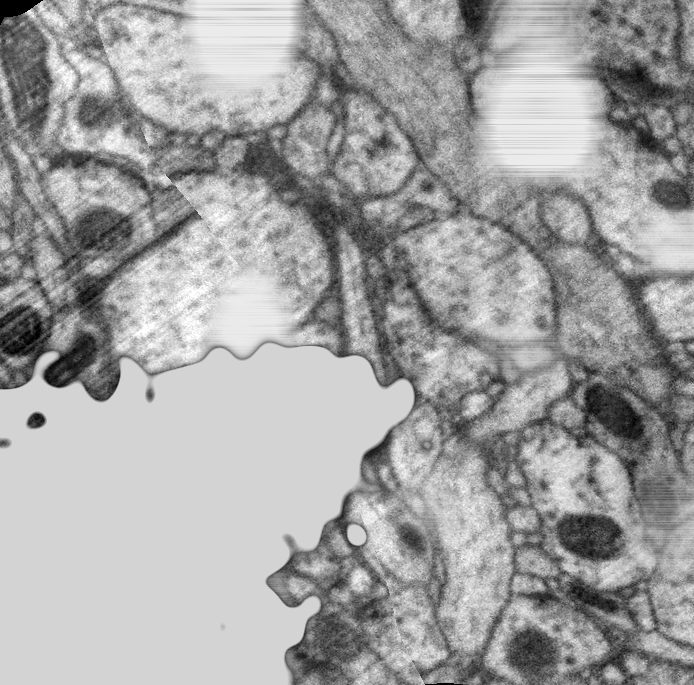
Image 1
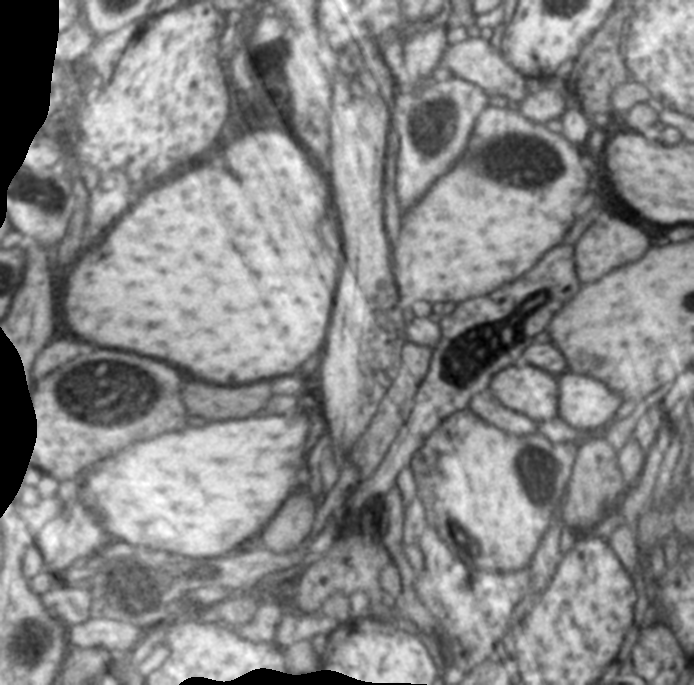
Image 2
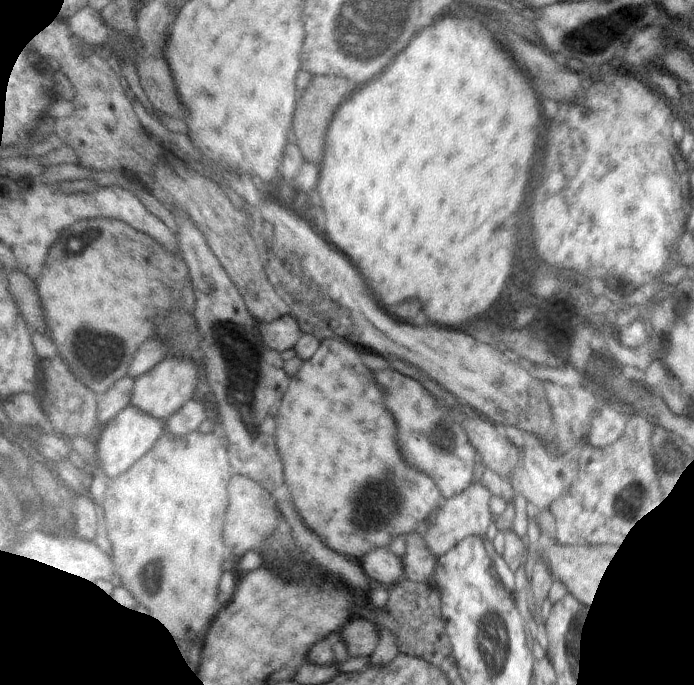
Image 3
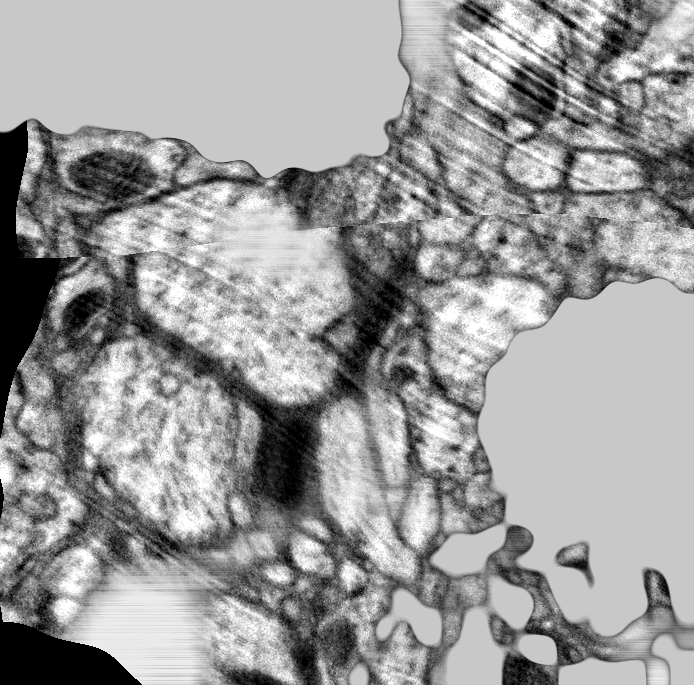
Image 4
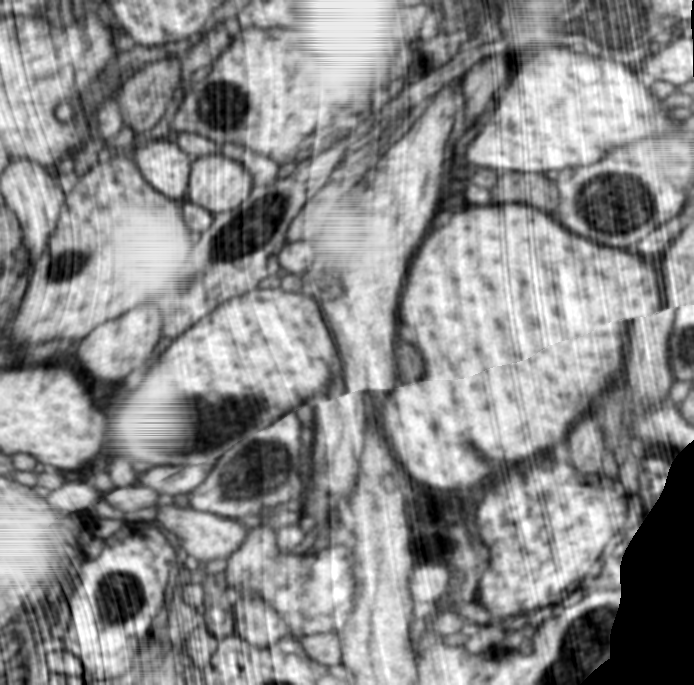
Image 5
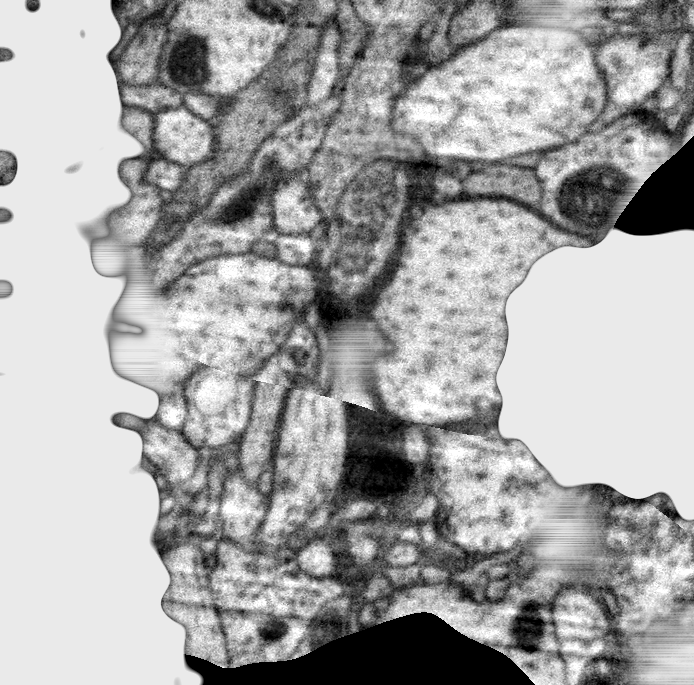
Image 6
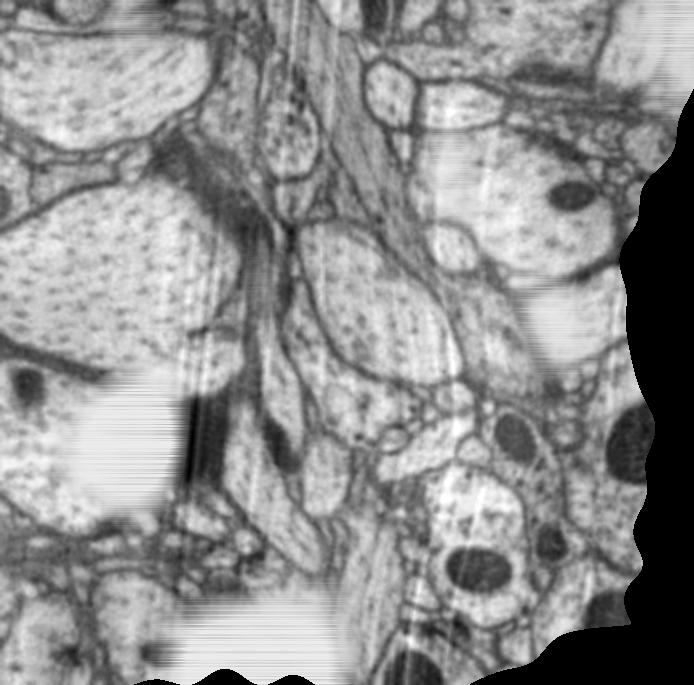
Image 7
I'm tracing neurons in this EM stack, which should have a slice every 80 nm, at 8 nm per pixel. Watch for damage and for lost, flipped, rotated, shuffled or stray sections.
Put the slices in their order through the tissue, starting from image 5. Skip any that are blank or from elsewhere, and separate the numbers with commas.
5, 2, 3, 6, 4, 7, 1

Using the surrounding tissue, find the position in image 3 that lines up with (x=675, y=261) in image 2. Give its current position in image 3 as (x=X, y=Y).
(x=203, y=565)

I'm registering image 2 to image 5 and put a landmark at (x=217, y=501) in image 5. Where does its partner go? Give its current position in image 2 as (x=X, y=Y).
(x=463, y=93)

